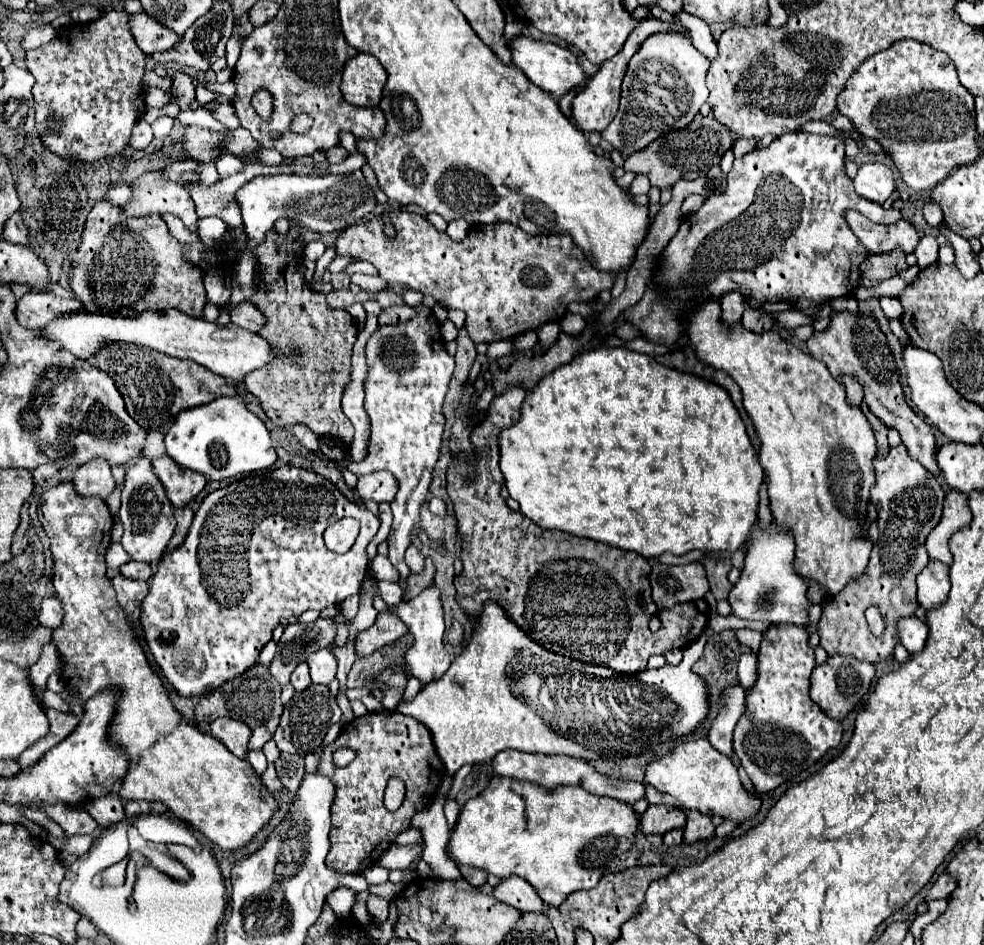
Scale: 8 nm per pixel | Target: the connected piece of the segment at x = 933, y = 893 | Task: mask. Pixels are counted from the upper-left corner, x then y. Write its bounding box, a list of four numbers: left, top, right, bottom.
[925,873,957,901]

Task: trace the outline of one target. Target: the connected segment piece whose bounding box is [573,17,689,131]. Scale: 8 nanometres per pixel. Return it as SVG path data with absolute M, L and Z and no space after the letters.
M645 17L641 19L635 29L631 31L631 35L627 37L623 49L619 51L619 55L615 55L613 59L605 61L599 71L589 79L589 83L583 87L583 91L573 99L573 117L577 121L577 127L581 131L603 131L615 117L617 113L617 107L619 107L619 93L621 93L621 81L623 81L623 75L627 71L627 63L631 61L631 57L635 55L635 51L639 51L639 47L643 45L643 41L649 37L649 35L655 35L655 33L681 33L685 37L689 37L689 31L677 23L665 23L665 21L659 21L655 17Z

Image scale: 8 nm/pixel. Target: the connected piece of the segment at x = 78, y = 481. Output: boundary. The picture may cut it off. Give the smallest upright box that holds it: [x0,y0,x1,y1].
[71,459,115,499]

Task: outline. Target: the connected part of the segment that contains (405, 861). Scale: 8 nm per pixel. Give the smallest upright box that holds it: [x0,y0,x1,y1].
[379,839,425,869]

